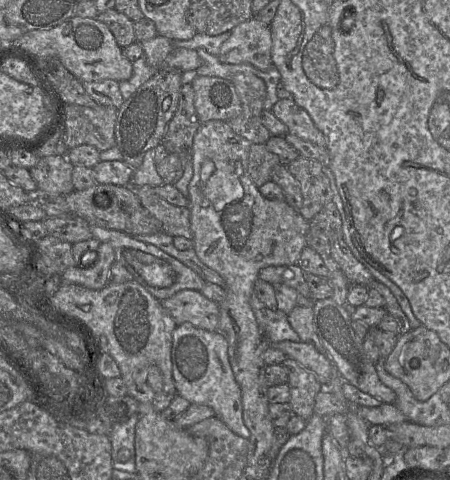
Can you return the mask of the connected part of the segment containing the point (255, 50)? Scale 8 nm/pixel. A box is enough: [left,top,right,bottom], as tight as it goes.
[218,17,274,70]

